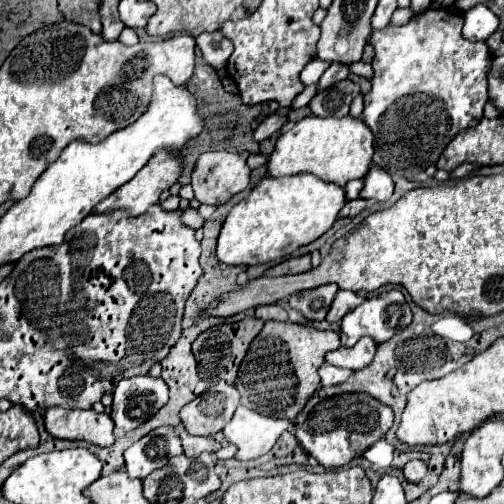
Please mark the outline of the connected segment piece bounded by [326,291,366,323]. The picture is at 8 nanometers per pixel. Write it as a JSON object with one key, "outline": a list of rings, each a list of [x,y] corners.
{"outline":[[[338,291],[336,297],[334,297],[334,303],[332,303],[332,307],[330,307],[328,315],[326,315],[326,321],[328,321],[328,323],[338,323],[338,321],[342,321],[342,317],[344,317],[348,311],[356,309],[358,305],[362,305],[364,299],[366,299],[366,297],[364,297],[362,293]]]}

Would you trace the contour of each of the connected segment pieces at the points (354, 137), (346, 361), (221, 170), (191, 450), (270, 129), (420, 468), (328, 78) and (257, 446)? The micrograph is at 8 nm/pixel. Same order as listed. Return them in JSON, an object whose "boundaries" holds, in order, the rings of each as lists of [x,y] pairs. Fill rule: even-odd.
{"boundaries":[[[[304,117],[290,131],[282,133],[276,141],[276,147],[268,159],[268,175],[284,177],[310,173],[320,177],[322,181],[344,187],[352,179],[362,179],[372,165],[374,139],[372,131],[368,131],[362,119],[354,117]]],[[[364,337],[354,347],[338,347],[336,351],[328,353],[326,361],[336,367],[358,371],[374,359],[374,353],[376,353],[376,341],[372,337]]],[[[212,151],[200,155],[196,169],[192,171],[192,189],[200,203],[220,205],[226,203],[232,195],[244,191],[250,183],[250,167],[246,165],[248,153],[230,153],[230,151]]],[[[182,431],[180,439],[182,439],[184,455],[188,455],[188,457],[196,457],[196,455],[200,455],[204,451],[214,453],[214,451],[220,449],[220,443],[216,439],[212,439],[212,437],[194,437],[194,435]]],[[[278,113],[270,115],[268,119],[264,119],[264,121],[256,127],[256,131],[254,131],[254,139],[256,139],[258,143],[264,141],[264,139],[268,139],[272,133],[280,131],[280,127],[282,127],[284,123],[288,123],[288,117],[286,117],[286,115],[278,115]]],[[[412,459],[406,463],[406,467],[402,469],[404,471],[404,477],[412,483],[418,483],[422,481],[422,477],[428,473],[428,465],[422,461],[422,459]]],[[[332,63],[330,65],[330,69],[322,75],[322,79],[320,79],[320,83],[318,83],[318,91],[322,91],[322,89],[328,89],[330,85],[334,85],[336,81],[340,81],[340,79],[346,79],[346,77],[350,77],[352,75],[352,71],[350,71],[350,65],[344,65],[344,63]]],[[[240,405],[232,421],[222,429],[226,439],[238,447],[236,459],[250,461],[268,453],[278,437],[286,431],[288,419],[276,419],[260,415]]]]}

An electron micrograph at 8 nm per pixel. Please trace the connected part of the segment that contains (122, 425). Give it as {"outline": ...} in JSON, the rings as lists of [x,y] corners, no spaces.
{"outline":[[[140,375],[116,385],[112,419],[118,431],[132,431],[146,423],[160,407],[168,403],[168,385],[160,377]]]}

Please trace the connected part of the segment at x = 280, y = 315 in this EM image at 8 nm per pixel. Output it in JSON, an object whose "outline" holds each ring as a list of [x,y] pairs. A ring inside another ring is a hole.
{"outline":[[[260,305],[256,307],[254,315],[262,321],[288,321],[288,313],[280,305]]]}

